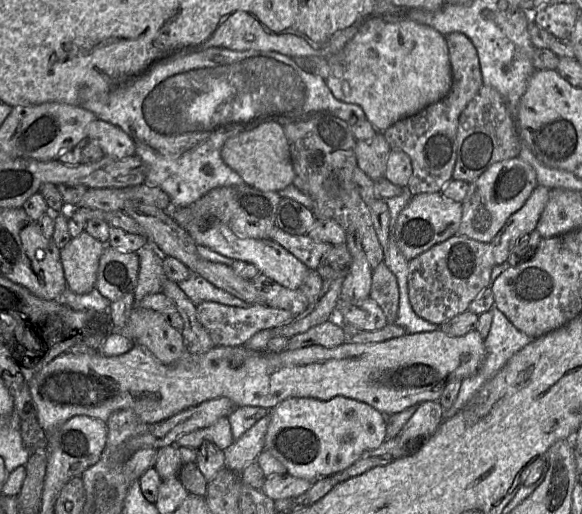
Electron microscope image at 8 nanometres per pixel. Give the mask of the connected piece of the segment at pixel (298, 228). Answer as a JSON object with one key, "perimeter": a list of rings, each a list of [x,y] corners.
{"perimeter":[[[282,196],[275,214],[275,225],[292,235],[307,234],[315,223],[312,210],[298,201]]]}

